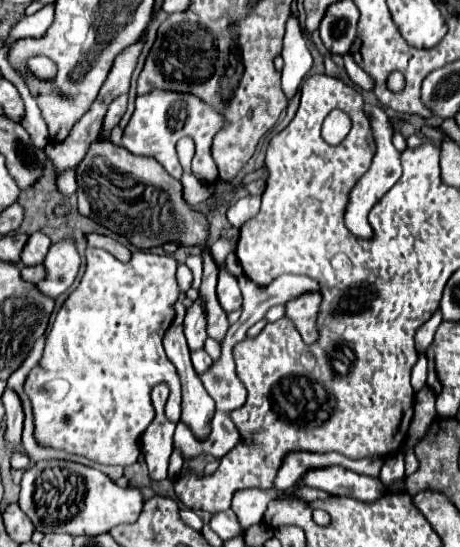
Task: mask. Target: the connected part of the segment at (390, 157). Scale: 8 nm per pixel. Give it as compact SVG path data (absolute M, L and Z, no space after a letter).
M366 104L364 110L366 110L370 122L372 122L372 130L374 130L374 138L376 138L376 154L372 158L370 170L358 180L358 186L354 186L354 190L350 192L350 202L348 202L348 210L346 210L346 226L358 238L370 238L372 236L372 230L370 230L370 224L368 224L368 212L402 176L400 152L392 146L392 126L388 122L386 112L380 106L370 106L370 104Z

